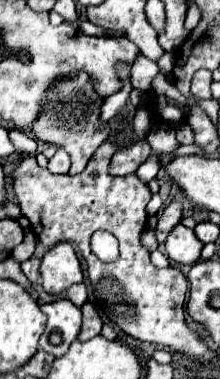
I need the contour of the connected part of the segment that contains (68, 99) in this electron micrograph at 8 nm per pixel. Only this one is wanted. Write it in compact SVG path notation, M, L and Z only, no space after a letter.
M74 71L74 75L70 75L68 79L62 79L58 85L54 85L50 95L46 97L44 113L40 113L38 121L32 127L34 135L40 141L48 141L48 143L60 145L60 147L64 147L70 153L70 157L72 157L70 175L82 173L86 163L94 155L94 151L108 139L108 135L112 131L120 129L120 127L112 127L108 123L104 125L104 123L98 121L100 107L102 107L102 99L94 93L90 77L86 73L82 75L82 73Z

